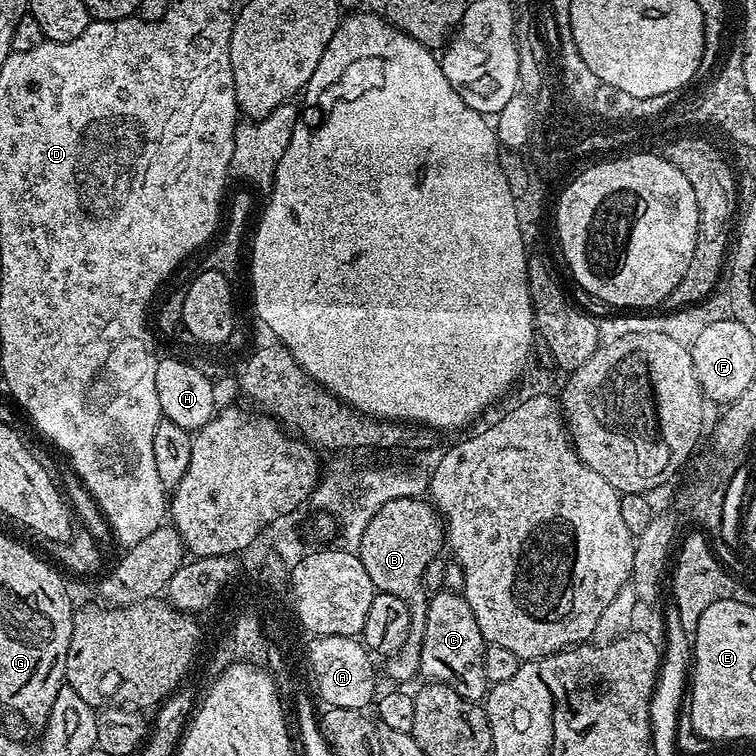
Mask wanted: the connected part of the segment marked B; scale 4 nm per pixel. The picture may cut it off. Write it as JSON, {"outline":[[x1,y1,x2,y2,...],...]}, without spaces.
{"outline":[[406,497,382,506,370,519,358,545,362,566,366,566,366,574,370,574,370,582,376,584,377,592,402,598,412,615,406,642,387,657,388,672,396,680,417,679,420,671,422,638,426,634,426,610,430,599,424,587,424,571,441,555,440,547,443,549,445,544,444,518,439,511,427,499]]}

